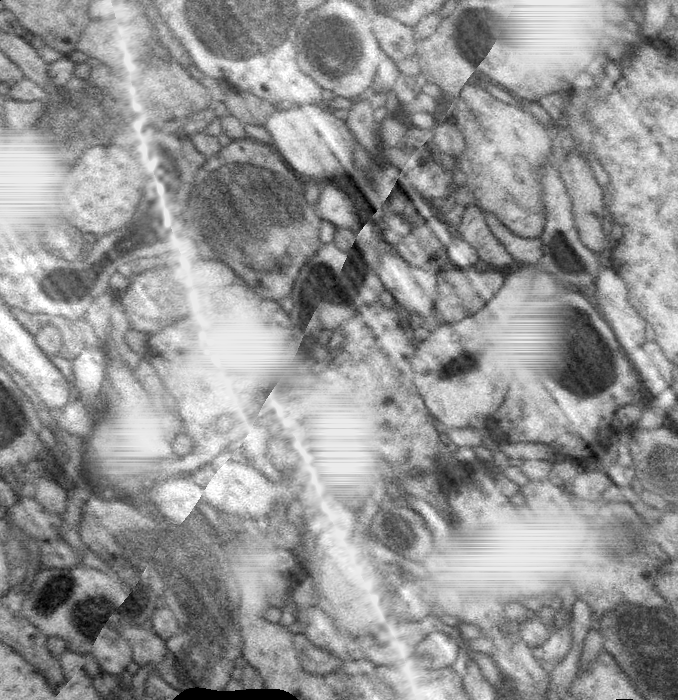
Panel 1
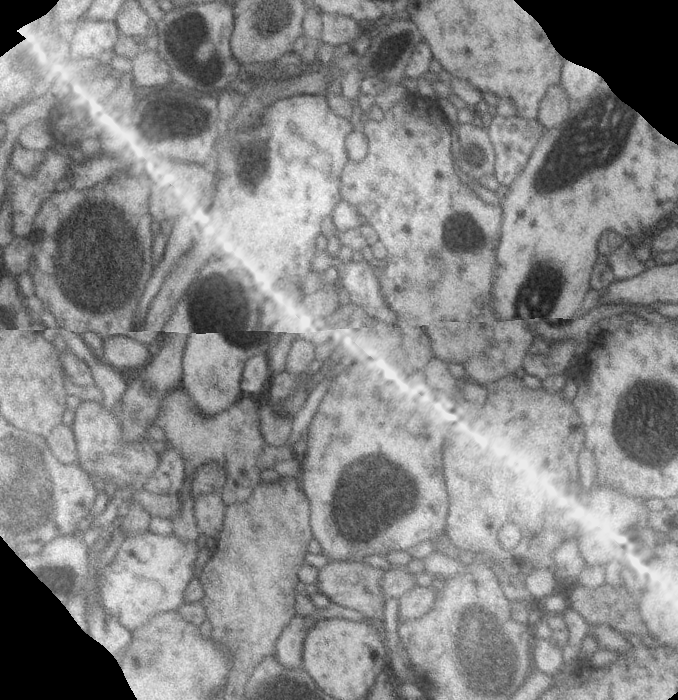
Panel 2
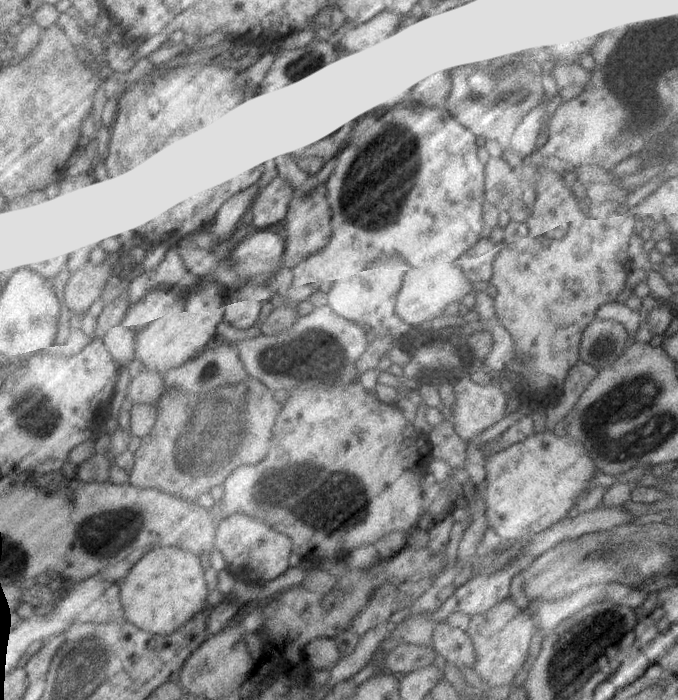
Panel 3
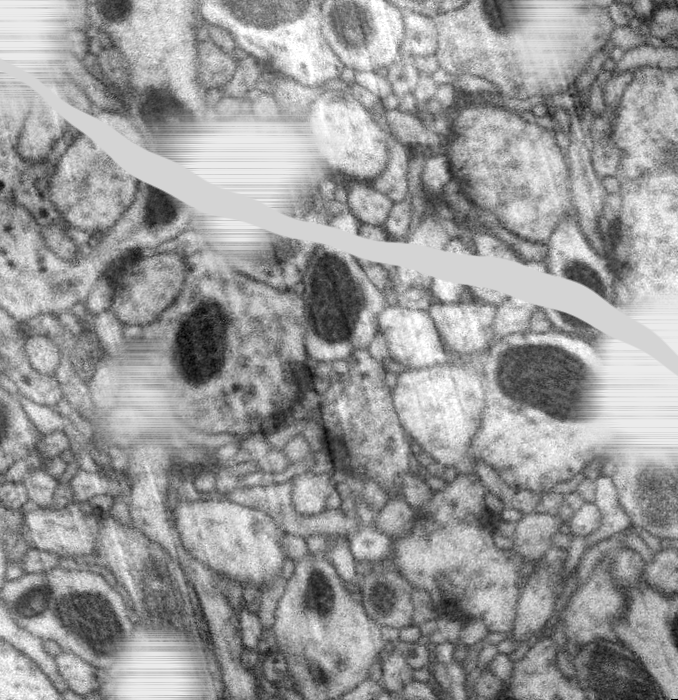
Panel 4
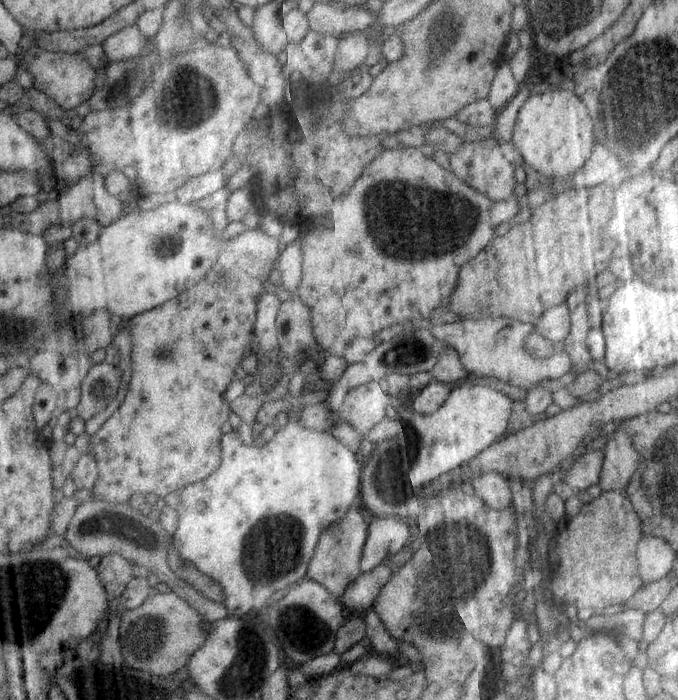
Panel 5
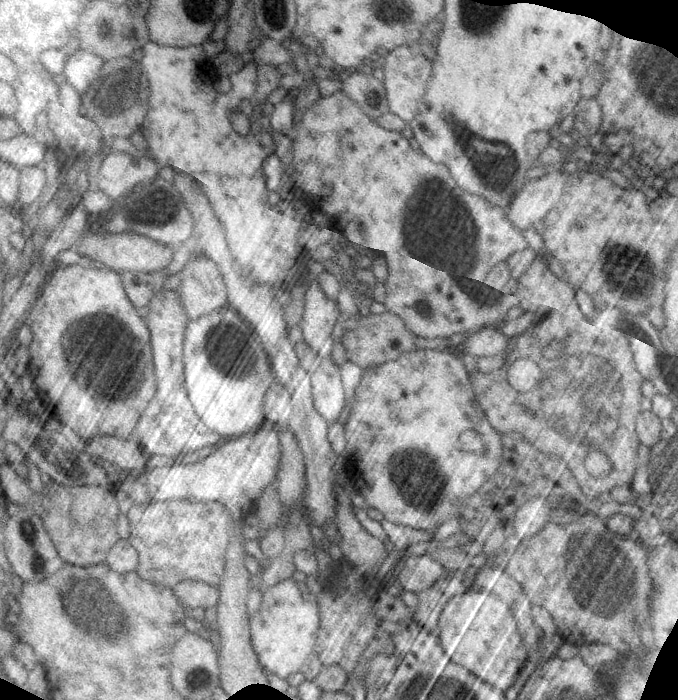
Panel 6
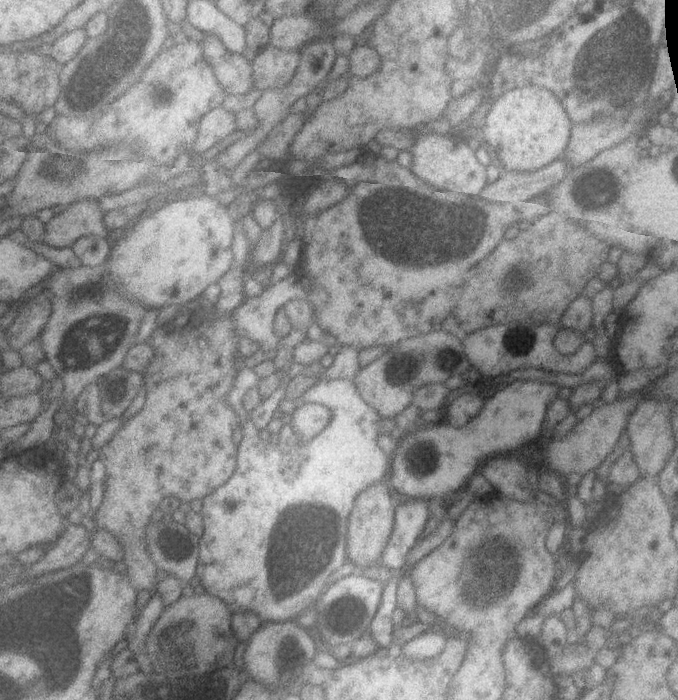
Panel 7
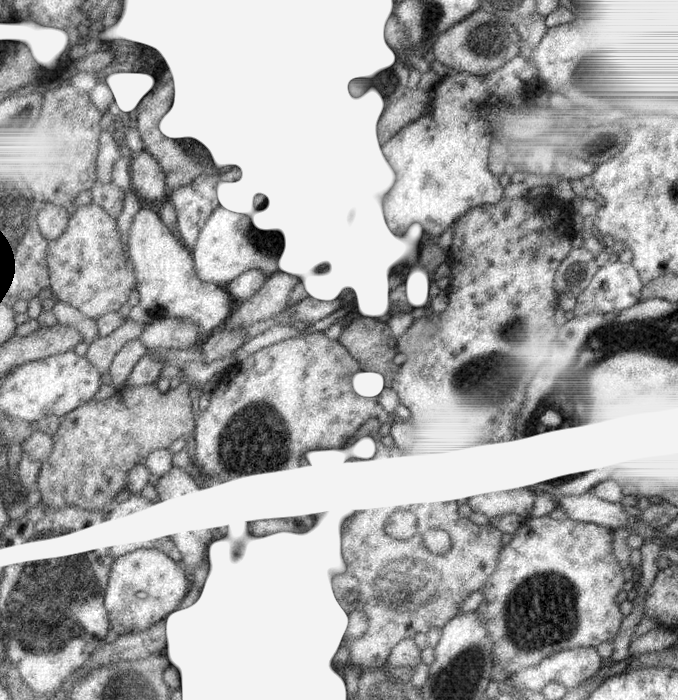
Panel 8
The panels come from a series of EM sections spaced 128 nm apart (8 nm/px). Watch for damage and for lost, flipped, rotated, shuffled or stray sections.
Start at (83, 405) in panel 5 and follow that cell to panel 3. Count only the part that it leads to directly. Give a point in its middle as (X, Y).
(603, 343)

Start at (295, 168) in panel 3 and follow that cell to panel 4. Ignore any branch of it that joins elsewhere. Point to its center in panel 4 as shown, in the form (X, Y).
(513, 318)

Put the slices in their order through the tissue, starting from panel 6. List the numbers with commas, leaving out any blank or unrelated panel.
6, 8, 2, 5, 7, 3, 4, 1

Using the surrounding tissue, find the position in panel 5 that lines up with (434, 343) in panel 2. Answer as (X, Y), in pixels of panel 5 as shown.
(277, 305)

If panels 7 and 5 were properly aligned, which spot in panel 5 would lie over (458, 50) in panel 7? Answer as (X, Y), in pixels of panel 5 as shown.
(494, 52)

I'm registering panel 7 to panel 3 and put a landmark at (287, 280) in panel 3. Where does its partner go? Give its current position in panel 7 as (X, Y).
(392, 444)

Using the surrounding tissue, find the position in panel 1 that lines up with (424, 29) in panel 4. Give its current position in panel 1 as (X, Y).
(406, 45)

